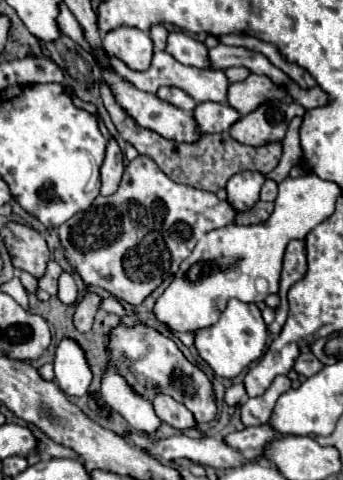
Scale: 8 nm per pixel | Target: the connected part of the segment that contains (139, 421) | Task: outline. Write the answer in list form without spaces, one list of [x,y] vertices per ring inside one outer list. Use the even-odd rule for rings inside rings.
[[[107,366],[107,372],[105,372],[103,384],[101,384],[101,396],[137,432],[151,434],[153,430],[159,428],[161,420],[157,418],[153,404],[143,400],[141,396],[135,396],[131,392],[131,386],[123,380],[121,374],[117,374],[117,370],[113,366]]]

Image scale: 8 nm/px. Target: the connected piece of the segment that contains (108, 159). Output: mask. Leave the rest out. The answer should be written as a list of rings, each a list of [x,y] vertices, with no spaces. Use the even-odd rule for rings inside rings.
[[[103,126],[103,134],[109,136],[109,142],[107,142],[105,160],[103,160],[103,166],[101,166],[101,194],[109,196],[111,192],[117,190],[117,186],[121,182],[125,162],[123,162],[123,152],[121,152],[117,140],[111,138],[111,134],[107,132],[105,126]]]

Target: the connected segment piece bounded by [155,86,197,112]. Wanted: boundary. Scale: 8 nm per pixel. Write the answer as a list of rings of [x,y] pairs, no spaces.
[[[163,86],[163,88],[159,88],[157,92],[155,92],[155,96],[159,98],[159,100],[163,100],[163,102],[167,102],[167,104],[173,104],[173,106],[177,106],[179,110],[183,110],[183,112],[191,112],[193,108],[195,108],[195,100],[191,100],[191,96],[187,96],[183,90],[179,90],[179,88],[171,88],[171,86]]]

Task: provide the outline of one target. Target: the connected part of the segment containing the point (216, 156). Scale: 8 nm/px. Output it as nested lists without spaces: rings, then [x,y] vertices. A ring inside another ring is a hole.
[[[101,80],[101,98],[103,104],[107,108],[107,112],[111,114],[111,120],[115,124],[115,128],[119,130],[121,138],[131,142],[139,154],[151,156],[155,160],[155,164],[173,180],[179,184],[189,184],[193,188],[199,190],[207,190],[207,192],[217,192],[219,188],[223,188],[227,184],[227,180],[241,172],[241,170],[251,170],[251,172],[261,172],[267,174],[271,172],[281,158],[281,142],[269,142],[265,146],[245,146],[239,144],[237,140],[231,140],[229,132],[219,132],[219,134],[201,134],[195,142],[173,142],[173,140],[165,140],[163,136],[159,136],[153,130],[147,130],[143,126],[139,126],[115,100],[111,88]]]

